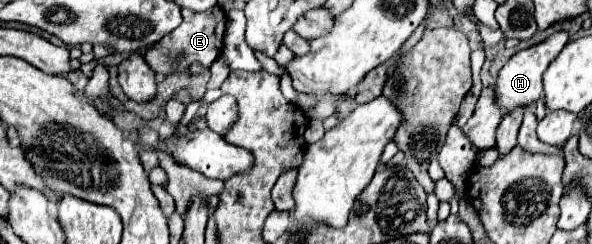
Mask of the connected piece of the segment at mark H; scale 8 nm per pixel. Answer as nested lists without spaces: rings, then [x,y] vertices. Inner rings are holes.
[[[560,30],[556,34],[552,34],[550,38],[546,38],[544,42],[540,44],[534,44],[526,50],[520,50],[516,52],[508,62],[506,66],[500,70],[500,76],[494,84],[496,88],[496,98],[500,102],[500,106],[504,108],[502,112],[510,112],[512,108],[520,106],[520,104],[532,104],[536,102],[538,98],[542,98],[542,74],[544,70],[548,68],[548,64],[560,54],[560,50],[564,48],[564,44],[568,42],[568,32],[566,30]]]

